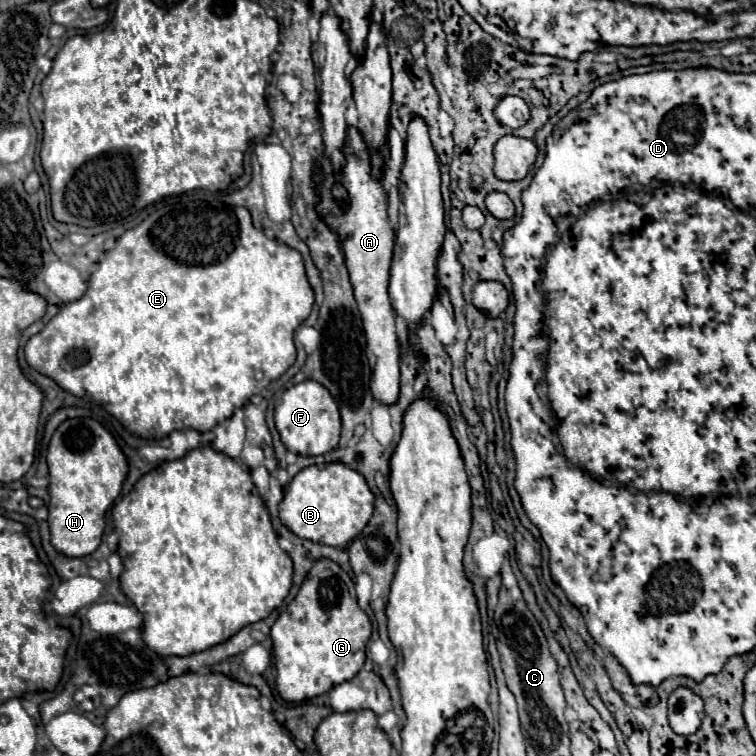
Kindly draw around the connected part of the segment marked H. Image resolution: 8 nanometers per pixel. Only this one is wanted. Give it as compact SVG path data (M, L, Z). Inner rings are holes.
M68 419L54 431L46 461L50 471L50 543L66 557L90 555L100 545L104 515L122 491L122 481L128 473L126 457L96 419Z

